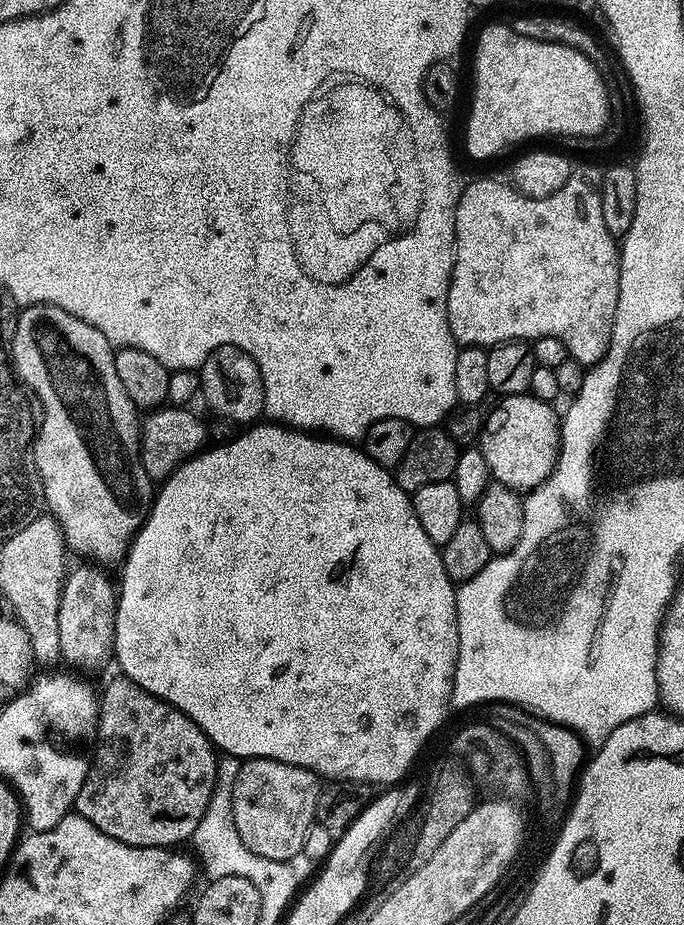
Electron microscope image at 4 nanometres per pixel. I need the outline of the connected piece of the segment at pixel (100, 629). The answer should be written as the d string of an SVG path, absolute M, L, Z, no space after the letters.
M84 566L67 573L60 592L58 610L58 635L61 654L65 665L73 664L84 672L92 672L103 666L114 656L116 643L116 601L117 589L103 576L96 566Z

